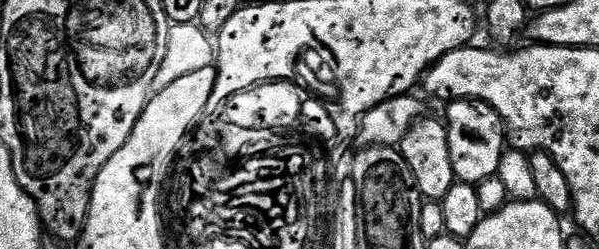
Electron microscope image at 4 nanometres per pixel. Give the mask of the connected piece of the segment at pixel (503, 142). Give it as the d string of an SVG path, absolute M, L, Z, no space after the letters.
M455 99L449 102L445 109L444 124L448 131L448 151L452 151L452 171L455 178L461 184L477 187L481 181L496 177L500 167L500 159L508 148L506 124L500 119L500 115L487 101L475 101L473 99Z

